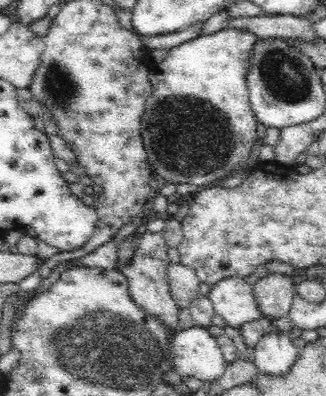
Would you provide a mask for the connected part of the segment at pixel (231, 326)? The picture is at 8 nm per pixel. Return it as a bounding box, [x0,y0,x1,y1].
[208,277,265,333]

